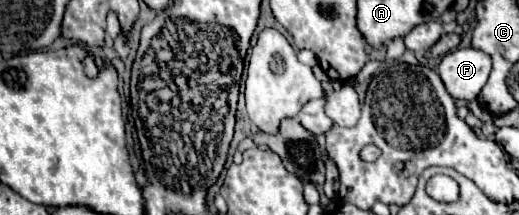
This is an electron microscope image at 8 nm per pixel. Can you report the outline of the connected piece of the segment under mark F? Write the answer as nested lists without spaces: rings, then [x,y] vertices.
[[[461,48],[445,54],[437,70],[453,98],[475,100],[489,80],[491,56],[477,48]]]

